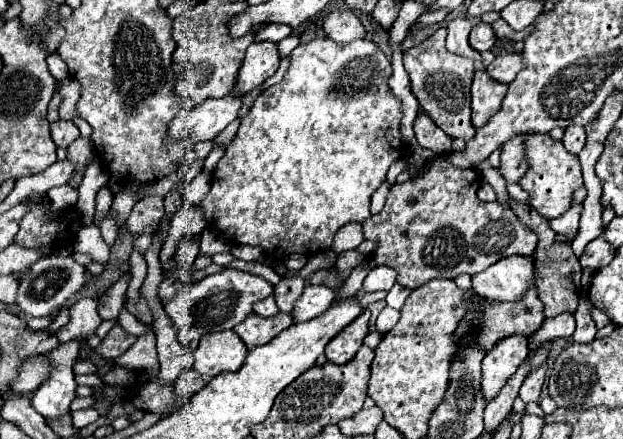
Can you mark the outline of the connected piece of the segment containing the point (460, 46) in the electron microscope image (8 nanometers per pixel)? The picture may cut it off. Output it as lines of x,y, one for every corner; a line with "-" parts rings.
455,18
447,24
449,36
447,36
447,50
465,58
473,58
475,68
483,70
483,62
481,56
477,52
473,52
473,48
469,48
469,32
471,32
471,22
467,18

